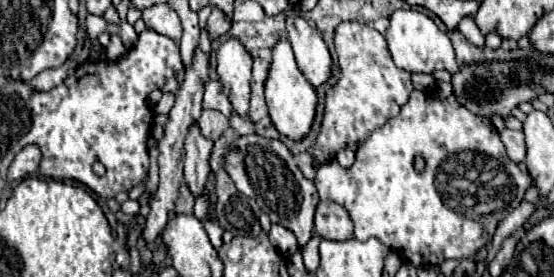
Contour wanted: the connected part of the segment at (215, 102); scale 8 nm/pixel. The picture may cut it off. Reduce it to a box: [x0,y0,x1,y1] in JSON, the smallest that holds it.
[203,80,233,116]

